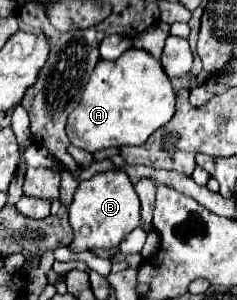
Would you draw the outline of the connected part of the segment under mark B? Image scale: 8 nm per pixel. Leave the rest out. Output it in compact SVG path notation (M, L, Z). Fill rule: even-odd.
M122 170L100 172L92 176L92 180L80 182L68 210L74 230L74 242L69 247L74 252L118 248L118 244L140 224L140 198Z

